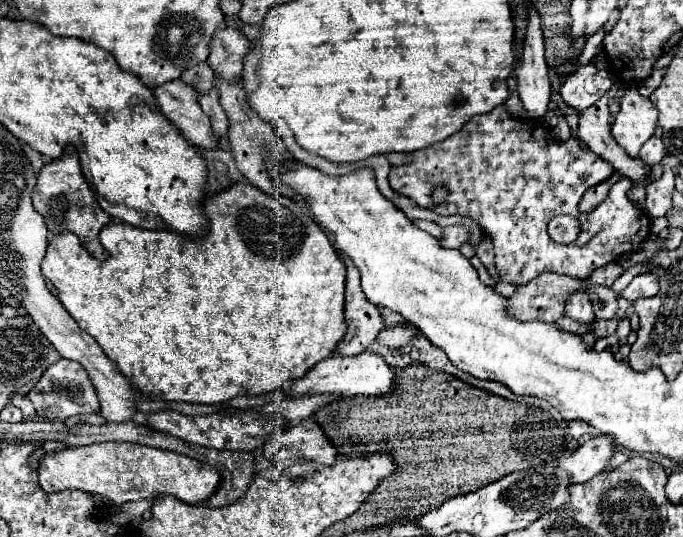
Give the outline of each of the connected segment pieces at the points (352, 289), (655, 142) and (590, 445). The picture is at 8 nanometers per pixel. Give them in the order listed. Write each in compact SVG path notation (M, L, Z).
M351 261L347 265L347 291L345 291L345 319L347 333L337 343L335 355L357 355L363 353L383 329L383 319L379 307L369 303L363 295L357 267Z
M655 135L639 151L639 157L649 165L657 165L663 155L665 155L665 145L663 145L661 137L655 137Z
M595 437L585 441L579 449L575 449L569 457L561 459L559 467L571 475L573 483L585 483L607 467L611 459L613 443L609 437Z

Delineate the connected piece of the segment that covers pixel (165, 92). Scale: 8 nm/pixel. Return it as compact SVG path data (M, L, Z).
M169 81L155 87L153 95L161 113L171 121L171 125L181 131L181 135L189 143L205 149L217 147L217 141L211 133L209 117L203 113L193 89L189 89L181 81Z

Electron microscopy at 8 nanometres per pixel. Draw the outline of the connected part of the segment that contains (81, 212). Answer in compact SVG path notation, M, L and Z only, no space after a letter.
M63 151L63 155L47 165L41 167L37 175L37 185L33 189L33 207L43 215L45 225L49 233L61 233L61 231L71 231L79 237L79 241L85 245L85 249L97 257L97 259L107 259L107 251L103 249L99 241L99 231L103 225L107 225L111 219L109 215L97 205L97 199L83 179L81 165L79 165L79 155L77 151Z

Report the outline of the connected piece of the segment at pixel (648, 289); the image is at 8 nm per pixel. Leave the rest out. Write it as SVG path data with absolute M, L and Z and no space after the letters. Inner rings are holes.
M637 275L627 289L623 289L621 297L635 301L639 297L653 297L657 295L657 277L655 275Z

